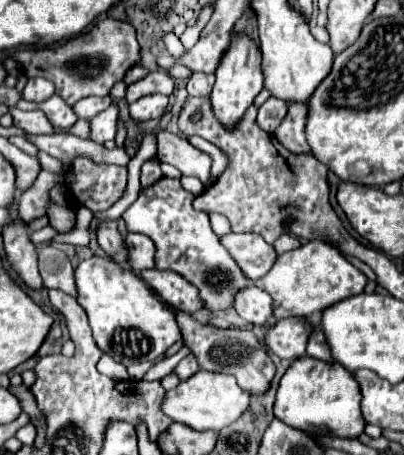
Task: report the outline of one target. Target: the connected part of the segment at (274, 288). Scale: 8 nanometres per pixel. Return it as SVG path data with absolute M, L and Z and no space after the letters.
M310 240L296 250L280 254L272 270L258 282L254 282L254 286L274 298L274 316L282 320L290 316L310 316L344 298L360 294L366 286L366 276L356 266L352 266L338 250L334 250L334 246L328 246L322 240Z

